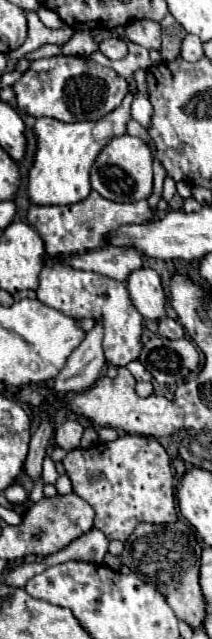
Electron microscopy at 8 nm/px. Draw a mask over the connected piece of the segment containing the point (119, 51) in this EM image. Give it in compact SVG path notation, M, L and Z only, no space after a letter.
M113 37L103 39L101 43L97 43L97 47L99 47L97 51L111 61L119 61L119 59L127 57L127 43L121 41L121 39L113 39Z

